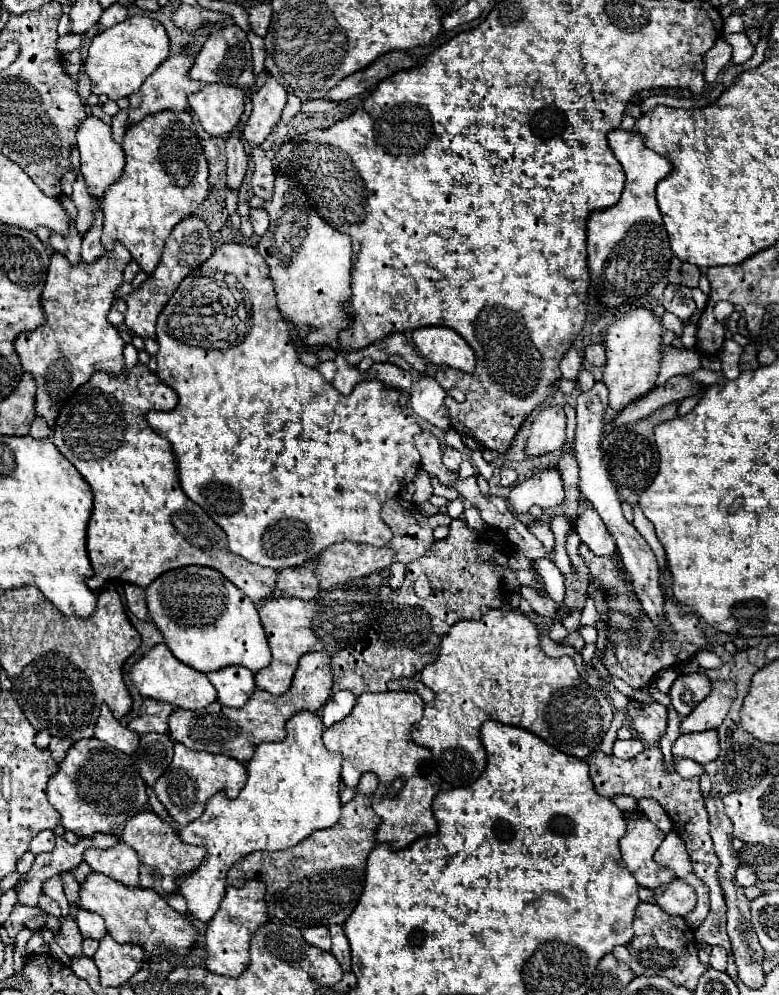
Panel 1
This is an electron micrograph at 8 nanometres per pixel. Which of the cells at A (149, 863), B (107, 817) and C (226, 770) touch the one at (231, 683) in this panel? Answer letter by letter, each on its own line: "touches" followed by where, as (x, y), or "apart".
A: apart
B: apart
C: apart

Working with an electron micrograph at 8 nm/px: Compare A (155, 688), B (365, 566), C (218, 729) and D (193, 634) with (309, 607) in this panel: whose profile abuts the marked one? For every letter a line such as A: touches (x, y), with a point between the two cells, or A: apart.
A: apart
B: touches (349, 580)
C: touches (293, 673)
D: touches (267, 640)

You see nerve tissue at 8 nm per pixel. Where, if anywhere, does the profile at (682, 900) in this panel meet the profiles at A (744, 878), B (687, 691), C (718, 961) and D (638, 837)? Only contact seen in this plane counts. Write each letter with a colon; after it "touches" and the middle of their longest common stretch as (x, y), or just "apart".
A: apart
B: apart
C: apart
D: touches (664, 884)

